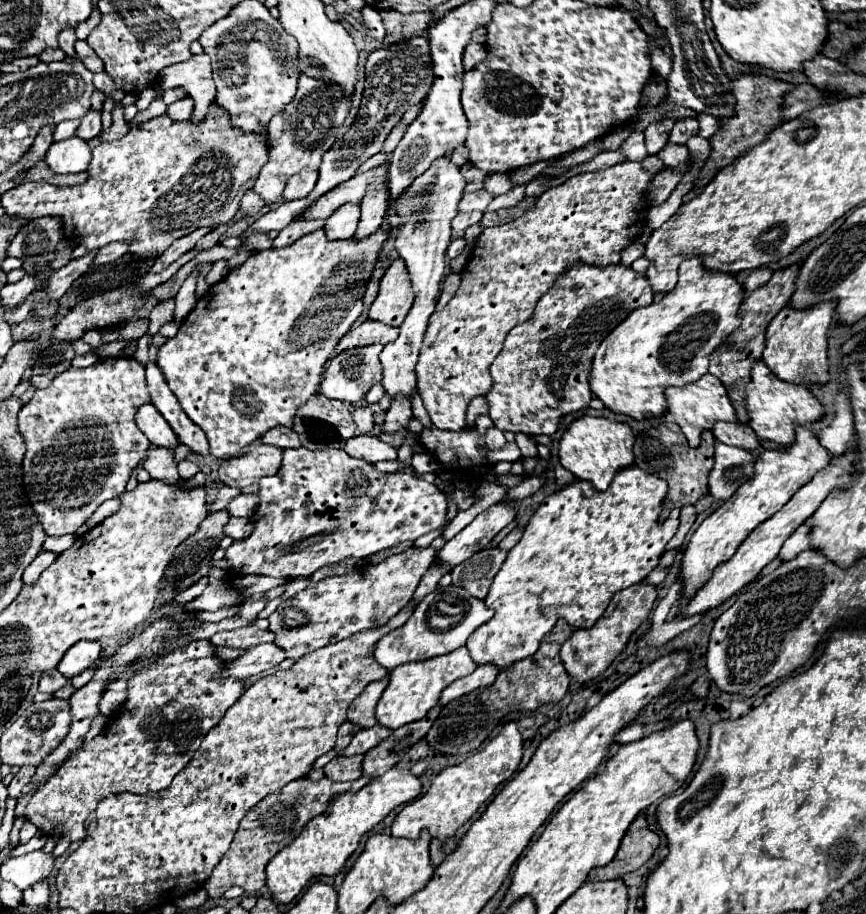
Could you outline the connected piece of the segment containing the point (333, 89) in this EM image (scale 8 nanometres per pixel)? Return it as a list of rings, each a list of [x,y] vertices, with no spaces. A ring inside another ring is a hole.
[[[300,75],[300,79],[298,79],[298,91],[296,91],[294,99],[284,107],[284,111],[278,111],[270,119],[270,125],[268,125],[268,133],[270,133],[268,163],[260,169],[260,175],[254,181],[252,191],[256,191],[264,199],[266,205],[272,205],[272,203],[276,203],[282,197],[282,189],[284,189],[286,181],[290,179],[290,175],[300,173],[302,169],[314,169],[316,171],[318,165],[320,165],[322,155],[334,145],[336,131],[344,123],[344,119],[348,115],[348,109],[350,109],[350,99],[344,95],[344,91],[340,87],[326,85],[322,81],[316,81],[316,79],[310,79],[310,77]]]

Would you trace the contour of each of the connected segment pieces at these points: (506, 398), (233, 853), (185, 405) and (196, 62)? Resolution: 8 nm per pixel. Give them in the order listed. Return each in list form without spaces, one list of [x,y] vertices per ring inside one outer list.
[[[574,263],[570,265],[556,283],[538,299],[534,313],[528,321],[516,325],[504,339],[500,353],[496,355],[494,363],[490,365],[492,375],[492,389],[484,395],[490,405],[490,419],[494,427],[500,431],[522,431],[526,435],[552,435],[558,429],[560,417],[580,411],[588,407],[592,399],[592,391],[588,387],[588,373],[592,365],[592,357],[600,345],[600,341],[620,323],[628,313],[636,307],[646,307],[652,303],[652,289],[644,275],[638,275],[632,267],[624,267],[622,263],[616,265],[588,265],[588,263]]]
[[[304,776],[288,783],[282,791],[264,797],[252,811],[246,813],[244,821],[240,823],[234,835],[230,849],[224,853],[224,857],[212,871],[210,879],[206,881],[204,889],[208,891],[208,895],[222,897],[232,885],[240,885],[248,893],[258,891],[266,883],[266,871],[264,871],[266,863],[304,829],[306,821],[324,813],[328,803],[336,799],[340,793],[354,793],[360,787],[364,787],[368,781],[370,781],[368,777],[360,777],[350,783],[340,783],[324,777],[318,782],[313,782]]]
[[[380,227],[374,233],[374,237],[364,239],[364,241],[352,241],[352,239],[348,239],[348,241],[328,241],[324,231],[318,229],[318,231],[312,231],[312,233],[304,235],[304,237],[300,237],[298,241],[294,241],[288,247],[282,247],[282,249],[274,249],[272,247],[272,249],[254,251],[252,255],[248,255],[248,259],[242,265],[230,269],[228,275],[222,281],[218,281],[216,285],[212,285],[206,291],[206,295],[200,301],[200,309],[198,309],[198,303],[196,303],[196,307],[190,311],[190,315],[180,325],[178,333],[172,339],[168,339],[158,349],[158,361],[156,363],[162,369],[162,373],[166,377],[166,383],[170,387],[170,391],[178,397],[184,413],[206,433],[212,457],[228,459],[228,457],[240,455],[246,445],[250,445],[256,439],[260,439],[268,429],[280,427],[280,425],[292,427],[294,415],[296,415],[298,407],[302,407],[318,391],[318,383],[320,383],[320,373],[322,373],[324,361],[328,361],[328,357],[332,357],[334,347],[338,345],[338,341],[346,335],[346,331],[352,327],[352,323],[362,313],[362,295],[364,295],[364,289],[366,289],[366,281],[372,275],[374,263],[378,259],[378,253],[380,253],[382,243],[386,241],[386,237],[388,237],[386,229]]]
[[[206,53],[192,55],[184,63],[164,67],[164,71],[160,73],[160,85],[162,89],[176,85],[186,89],[186,93],[194,99],[194,115],[192,115],[194,121],[200,121],[206,115],[208,105],[216,95],[212,67]]]

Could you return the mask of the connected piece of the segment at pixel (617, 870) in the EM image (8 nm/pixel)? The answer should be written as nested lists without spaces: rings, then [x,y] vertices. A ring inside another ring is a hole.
[[[640,813],[636,817],[636,821],[628,827],[628,833],[624,835],[624,841],[620,843],[616,857],[608,865],[592,869],[588,879],[590,881],[618,879],[624,873],[636,871],[638,867],[642,867],[652,857],[658,843],[660,843],[660,837],[648,827],[646,815]]]

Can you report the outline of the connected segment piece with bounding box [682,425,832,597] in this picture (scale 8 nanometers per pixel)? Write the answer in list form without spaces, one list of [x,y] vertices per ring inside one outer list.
[[[798,425],[796,441],[784,449],[766,449],[754,463],[754,475],[742,483],[736,493],[724,501],[712,515],[708,515],[690,537],[690,543],[682,559],[684,595],[692,597],[702,583],[708,581],[712,569],[722,561],[730,559],[736,547],[748,537],[756,525],[772,517],[804,483],[808,483],[818,471],[828,467],[832,461],[830,453],[820,445],[818,437],[806,427]]]

